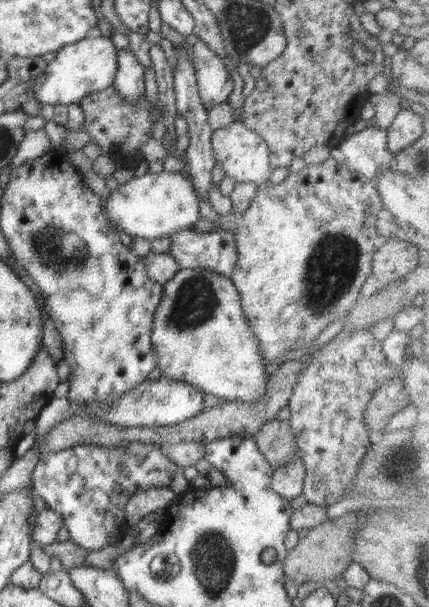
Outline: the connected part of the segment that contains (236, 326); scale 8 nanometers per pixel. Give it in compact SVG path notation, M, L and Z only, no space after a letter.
M203 267L178 270L164 284L151 336L161 377L189 383L224 402L254 403L266 391L266 360L229 277Z

